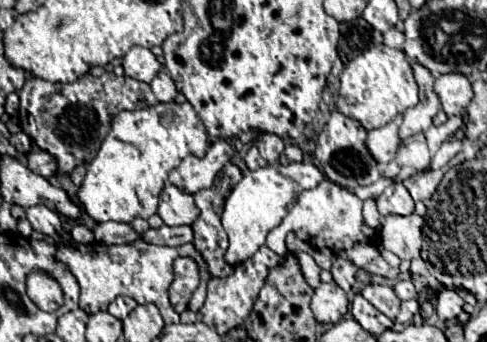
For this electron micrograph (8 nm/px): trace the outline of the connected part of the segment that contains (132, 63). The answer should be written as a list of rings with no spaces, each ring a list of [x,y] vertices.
[[[133,46],[123,56],[123,68],[125,68],[125,74],[131,78],[141,82],[151,82],[163,70],[163,64],[153,56],[149,48]]]

